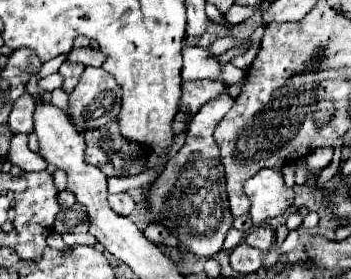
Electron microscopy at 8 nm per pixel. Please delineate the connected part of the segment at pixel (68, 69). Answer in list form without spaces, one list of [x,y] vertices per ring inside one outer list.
[[[65,62],[65,64],[59,68],[59,74],[65,78],[65,80],[63,80],[63,90],[65,90],[67,94],[69,94],[69,92],[73,90],[73,86],[79,82],[83,70],[85,70],[83,64],[69,64],[69,62]]]

